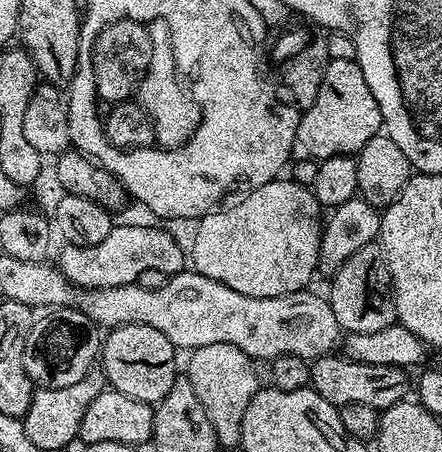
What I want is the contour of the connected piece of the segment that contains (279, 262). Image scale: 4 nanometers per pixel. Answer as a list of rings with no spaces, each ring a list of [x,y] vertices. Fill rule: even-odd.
[[[277,178],[266,182],[262,186],[245,191],[245,196],[237,204],[232,204],[229,208],[221,207],[219,210],[207,212],[199,217],[195,225],[196,237],[192,240],[192,252],[190,248],[190,264],[195,271],[200,272],[206,278],[214,278],[214,282],[222,282],[222,286],[230,286],[230,290],[238,290],[238,294],[246,294],[250,298],[274,298],[282,294],[294,294],[305,291],[312,280],[312,275],[317,275],[320,262],[320,233],[322,231],[322,209],[318,198],[307,184],[299,184],[291,178]]]

